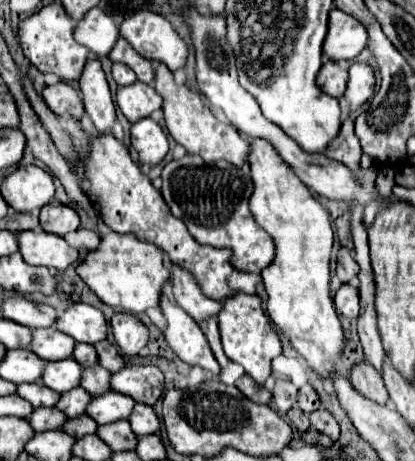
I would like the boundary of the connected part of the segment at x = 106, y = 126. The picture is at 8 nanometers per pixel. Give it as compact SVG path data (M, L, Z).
M90 58L84 66L84 72L80 76L80 92L84 100L84 110L94 122L96 130L100 134L112 132L112 124L116 122L114 102L98 58Z

